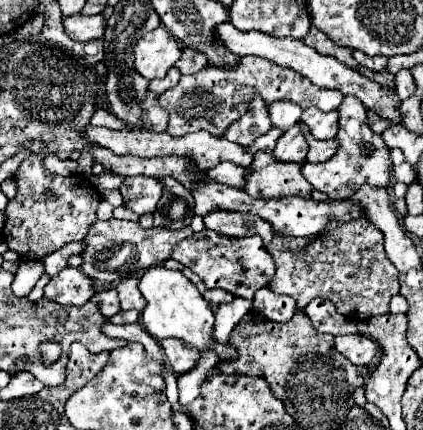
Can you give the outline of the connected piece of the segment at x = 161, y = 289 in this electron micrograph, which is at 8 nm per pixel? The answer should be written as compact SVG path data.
M164 266L148 268L138 284L142 296L146 298L146 308L142 312L144 328L158 340L164 338L180 338L186 344L204 350L214 348L220 356L220 360L234 358L236 352L230 344L214 344L212 342L212 326L214 326L214 314L210 310L210 304L202 298L198 288L180 272L180 270L168 270Z

